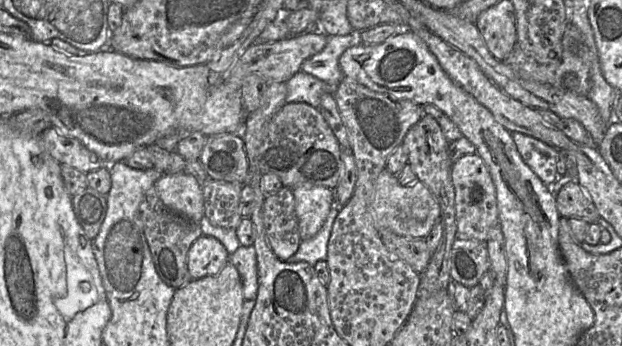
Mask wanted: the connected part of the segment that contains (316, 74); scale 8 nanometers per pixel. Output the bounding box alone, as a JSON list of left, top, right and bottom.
[286,31,361,108]

